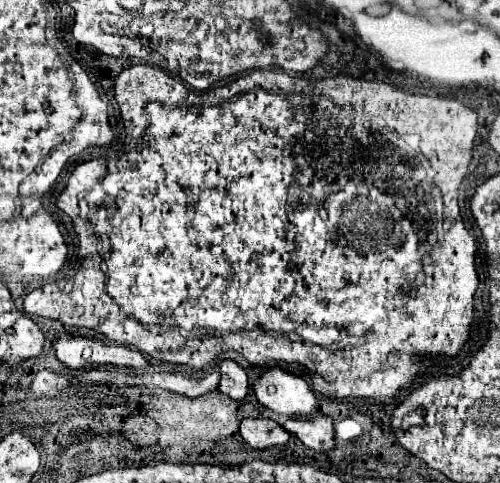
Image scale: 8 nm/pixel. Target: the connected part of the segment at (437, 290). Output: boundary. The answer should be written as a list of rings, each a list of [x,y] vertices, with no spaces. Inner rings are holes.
[[[145,63],[131,65],[131,67],[123,69],[123,71],[117,75],[117,79],[115,79],[115,95],[117,95],[117,105],[121,107],[119,111],[123,113],[121,117],[123,117],[125,131],[127,131],[127,153],[121,155],[121,157],[115,161],[115,165],[107,171],[107,175],[93,187],[93,191],[85,195],[85,201],[87,201],[87,205],[89,205],[89,209],[91,209],[91,211],[89,211],[89,221],[91,221],[91,225],[93,225],[93,229],[95,229],[95,235],[97,235],[97,237],[101,239],[101,243],[103,243],[103,261],[107,263],[107,273],[105,273],[104,276],[104,273],[100,270],[101,256],[99,254],[93,254],[89,258],[84,259],[84,262],[80,265],[73,279],[61,279],[61,281],[55,281],[55,283],[47,283],[47,285],[43,285],[41,289],[31,291],[31,293],[25,297],[25,301],[23,301],[23,309],[25,309],[27,315],[47,317],[47,319],[59,321],[59,323],[65,325],[65,327],[79,327],[79,329],[85,327],[85,329],[93,329],[99,333],[103,333],[110,341],[111,335],[107,335],[107,329],[101,329],[101,331],[99,331],[99,323],[93,325],[95,315],[125,315],[125,313],[127,313],[129,317],[127,317],[127,329],[125,329],[125,347],[127,347],[128,333],[128,346],[137,349],[137,351],[141,351],[143,355],[151,357],[151,359],[155,359],[155,361],[177,363],[177,365],[183,365],[183,361],[185,361],[185,365],[187,365],[187,351],[191,351],[191,341],[193,341],[193,337],[195,337],[195,335],[207,333],[207,335],[213,335],[213,341],[211,341],[211,347],[213,347],[213,349],[211,349],[211,359],[215,359],[215,357],[217,357],[219,353],[223,353],[223,351],[235,349],[235,351],[239,351],[251,365],[257,365],[257,367],[267,367],[267,365],[271,365],[271,363],[283,360],[287,363],[298,361],[299,365],[303,367],[301,375],[305,375],[305,377],[311,379],[311,389],[313,389],[315,393],[321,393],[321,395],[329,397],[329,399],[351,398],[367,399],[367,401],[391,399],[391,397],[395,397],[395,393],[397,393],[399,389],[403,389],[405,385],[409,385],[409,383],[417,377],[423,359],[427,359],[427,357],[431,357],[431,355],[441,355],[441,353],[443,353],[445,357],[455,357],[455,355],[463,349],[463,345],[469,343],[469,339],[471,339],[471,327],[475,325],[475,305],[473,305],[473,299],[475,299],[475,291],[477,291],[477,287],[479,287],[479,277],[477,277],[475,267],[477,245],[474,237],[467,230],[463,222],[457,195],[459,195],[461,181],[463,181],[465,175],[467,175],[467,167],[469,167],[469,163],[471,163],[470,158],[475,139],[467,139],[467,131],[477,131],[477,127],[479,127],[479,125],[477,125],[477,113],[475,113],[473,109],[469,109],[469,107],[463,105],[463,115],[459,115],[459,119],[463,119],[463,123],[455,123],[455,99],[451,99],[451,127],[443,127],[443,115],[439,115],[439,123],[427,123],[427,139],[423,139],[423,131],[419,131],[419,143],[421,143],[423,155],[419,155],[419,159],[415,159],[415,155],[407,155],[407,151],[403,151],[403,139],[399,139],[399,135],[391,135],[391,131],[387,131],[387,127],[383,127],[383,91],[387,91],[387,83],[381,83],[381,81],[365,81],[365,79],[357,79],[357,77],[353,77],[353,75],[347,75],[347,73],[337,73],[337,75],[329,75],[329,77],[323,77],[323,79],[305,79],[305,77],[301,77],[301,75],[297,75],[295,79],[287,79],[287,83],[295,83],[295,87],[293,87],[293,89],[287,89],[287,91],[299,91],[299,95],[303,95],[303,103],[307,103],[307,127],[303,127],[303,135],[291,135],[291,103],[287,103],[287,99],[283,99],[283,95],[279,95],[279,91],[271,91],[271,85],[269,85],[269,87],[267,87],[267,85],[265,85],[265,87],[253,85],[251,79],[255,79],[255,83],[257,83],[259,79],[267,81],[267,71],[253,71],[253,73],[249,73],[247,77],[239,77],[239,79],[233,81],[231,85],[225,85],[223,97],[221,97],[221,95],[215,97],[215,95],[211,95],[211,91],[195,91],[195,89],[189,89],[187,85],[183,85],[181,81],[169,77],[169,75],[163,73],[161,69],[151,67],[151,65],[145,65]],[[365,177],[367,177],[367,179],[373,177],[373,189],[379,189],[379,191],[375,191],[375,195],[371,195],[371,191],[367,191],[367,195],[359,195],[359,191],[355,193],[355,185],[361,183],[361,181],[365,181]],[[423,269],[425,269],[425,277],[423,277],[423,281],[419,283],[419,293],[417,293],[415,287],[411,287],[411,283],[417,281],[417,277],[423,273]],[[407,295],[409,295],[409,297],[415,297],[415,295],[417,295],[417,297],[411,299],[411,301],[407,303],[407,313],[404,315],[401,313],[405,311]],[[253,329],[261,329],[261,331],[265,331],[265,333],[258,336],[256,339],[250,339],[243,334],[245,331],[253,331]],[[343,337],[352,337],[352,339],[346,341],[346,345],[339,345],[337,341],[341,341]]]

